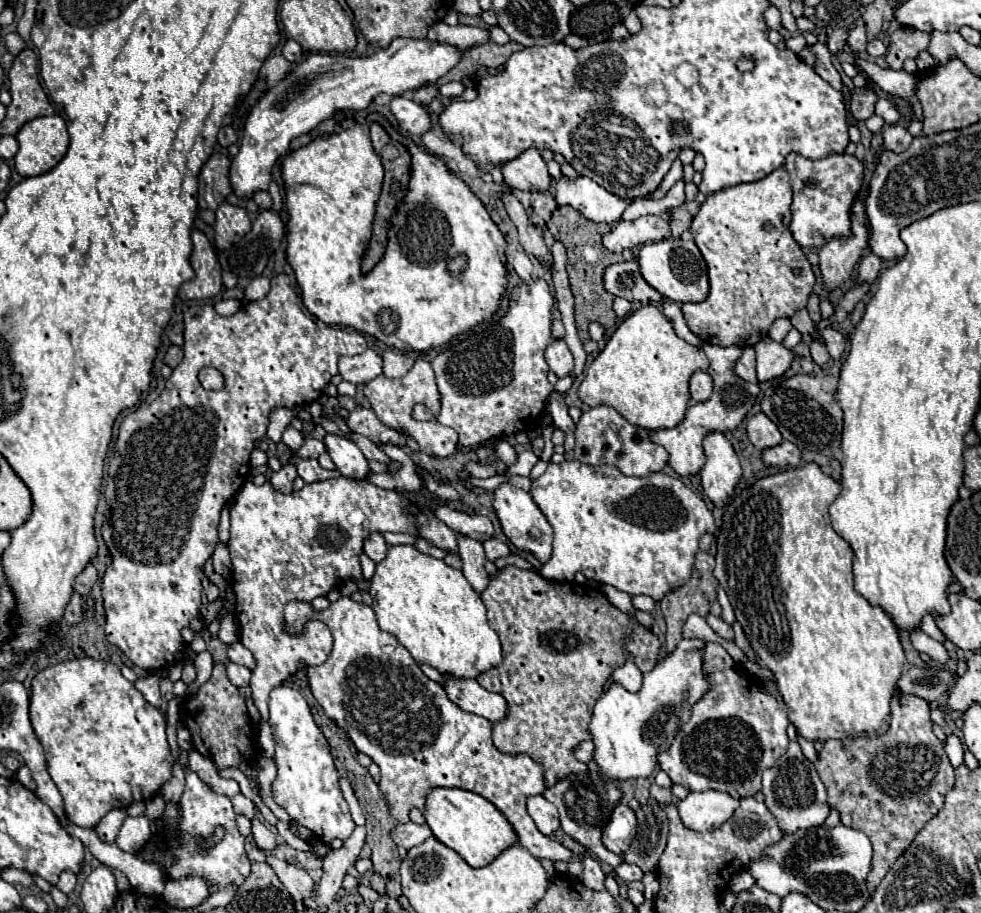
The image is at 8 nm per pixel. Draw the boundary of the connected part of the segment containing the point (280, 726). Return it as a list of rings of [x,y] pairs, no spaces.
[[[277,686],[271,692],[269,712],[269,724],[277,742],[273,756],[277,764],[277,778],[273,782],[275,802],[283,806],[293,820],[307,826],[315,836],[319,836],[325,844],[335,838],[349,838],[355,822],[339,790],[339,772],[333,764],[329,744],[315,724],[309,704],[299,694],[299,690],[291,686]]]

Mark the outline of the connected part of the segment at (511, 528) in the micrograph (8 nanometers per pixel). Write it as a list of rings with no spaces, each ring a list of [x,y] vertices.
[[[503,484],[501,488],[495,490],[495,512],[499,516],[499,522],[503,526],[505,536],[523,552],[533,554],[541,564],[545,564],[551,558],[551,542],[553,542],[553,528],[543,516],[543,512],[537,508],[533,502],[531,494],[525,490],[519,490],[511,484]]]

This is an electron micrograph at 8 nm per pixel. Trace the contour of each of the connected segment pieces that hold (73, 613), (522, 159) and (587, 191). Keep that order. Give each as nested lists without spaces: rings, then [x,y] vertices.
[[[73,592],[73,596],[71,596],[71,602],[67,604],[67,608],[65,608],[65,614],[63,614],[63,620],[67,622],[67,624],[75,624],[75,622],[79,622],[81,620],[81,606],[83,606],[83,598],[81,598],[81,594],[77,594],[77,592]]]
[[[529,148],[521,156],[501,164],[501,172],[505,178],[505,184],[509,184],[515,190],[547,190],[551,184],[551,176],[547,172],[547,166],[543,158],[539,156],[539,150]]]
[[[561,176],[555,186],[555,200],[557,206],[573,206],[591,222],[605,224],[617,222],[629,204],[627,200],[609,194],[605,188],[601,188],[597,182],[585,176]]]

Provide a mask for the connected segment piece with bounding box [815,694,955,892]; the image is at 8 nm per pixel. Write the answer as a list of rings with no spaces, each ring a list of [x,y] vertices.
[[[899,694],[891,700],[889,730],[877,738],[827,740],[815,764],[827,786],[829,806],[841,812],[841,822],[861,830],[873,844],[873,870],[867,886],[873,892],[895,860],[911,846],[917,832],[943,808],[945,794],[953,788],[953,766],[943,744],[931,730],[929,704],[923,698]]]

